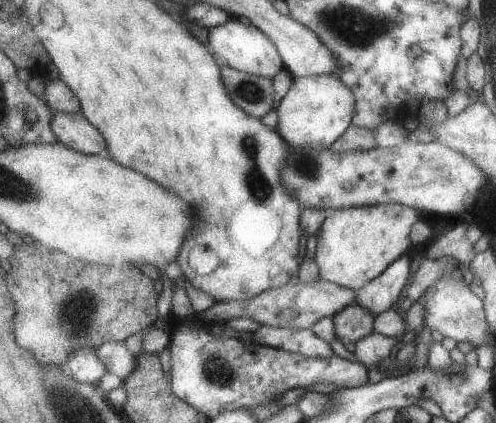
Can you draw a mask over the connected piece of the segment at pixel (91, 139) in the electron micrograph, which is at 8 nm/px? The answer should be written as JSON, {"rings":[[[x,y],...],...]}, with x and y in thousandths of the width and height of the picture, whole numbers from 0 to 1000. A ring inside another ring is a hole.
{"rings":[[[167,265],[115,267],[107,303],[119,333],[153,357],[190,366],[214,364],[216,343],[206,312],[173,281]]]}

